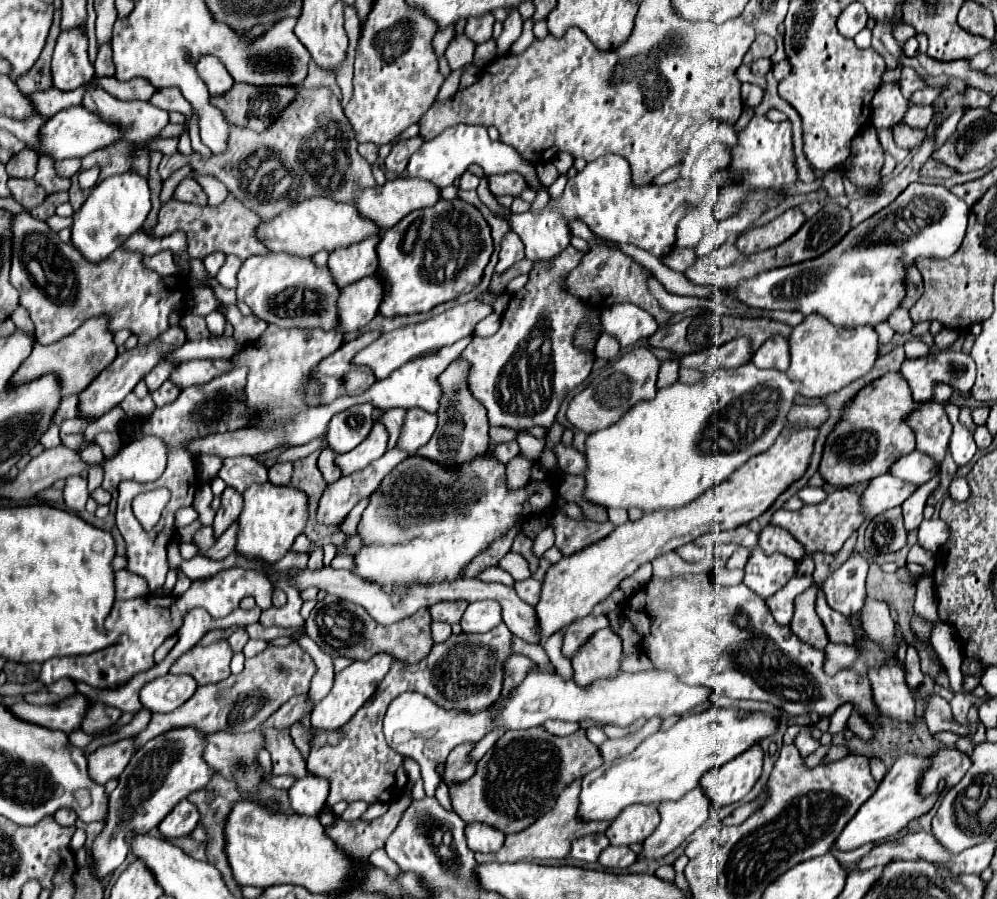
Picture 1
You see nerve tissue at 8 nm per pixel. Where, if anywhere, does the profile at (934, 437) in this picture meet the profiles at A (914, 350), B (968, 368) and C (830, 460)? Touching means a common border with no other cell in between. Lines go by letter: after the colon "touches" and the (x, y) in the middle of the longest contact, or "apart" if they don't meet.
A: apart
B: touches (925, 400)
C: touches (910, 426)

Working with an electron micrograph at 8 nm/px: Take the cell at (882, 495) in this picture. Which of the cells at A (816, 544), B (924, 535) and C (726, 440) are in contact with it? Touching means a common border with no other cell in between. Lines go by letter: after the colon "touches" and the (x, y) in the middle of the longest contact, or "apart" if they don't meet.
A: touches (862, 512)
B: apart
C: apart

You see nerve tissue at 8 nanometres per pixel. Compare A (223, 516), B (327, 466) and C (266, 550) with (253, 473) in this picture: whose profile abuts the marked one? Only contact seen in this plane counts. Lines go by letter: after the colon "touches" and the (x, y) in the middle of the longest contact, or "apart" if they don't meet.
A: touches (234, 489)
B: apart
C: touches (252, 484)

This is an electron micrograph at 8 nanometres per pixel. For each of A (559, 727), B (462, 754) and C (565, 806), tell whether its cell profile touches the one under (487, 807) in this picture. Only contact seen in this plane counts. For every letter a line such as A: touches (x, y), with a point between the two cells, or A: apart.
A: touches (557, 735)
B: touches (467, 779)
C: touches (548, 810)

